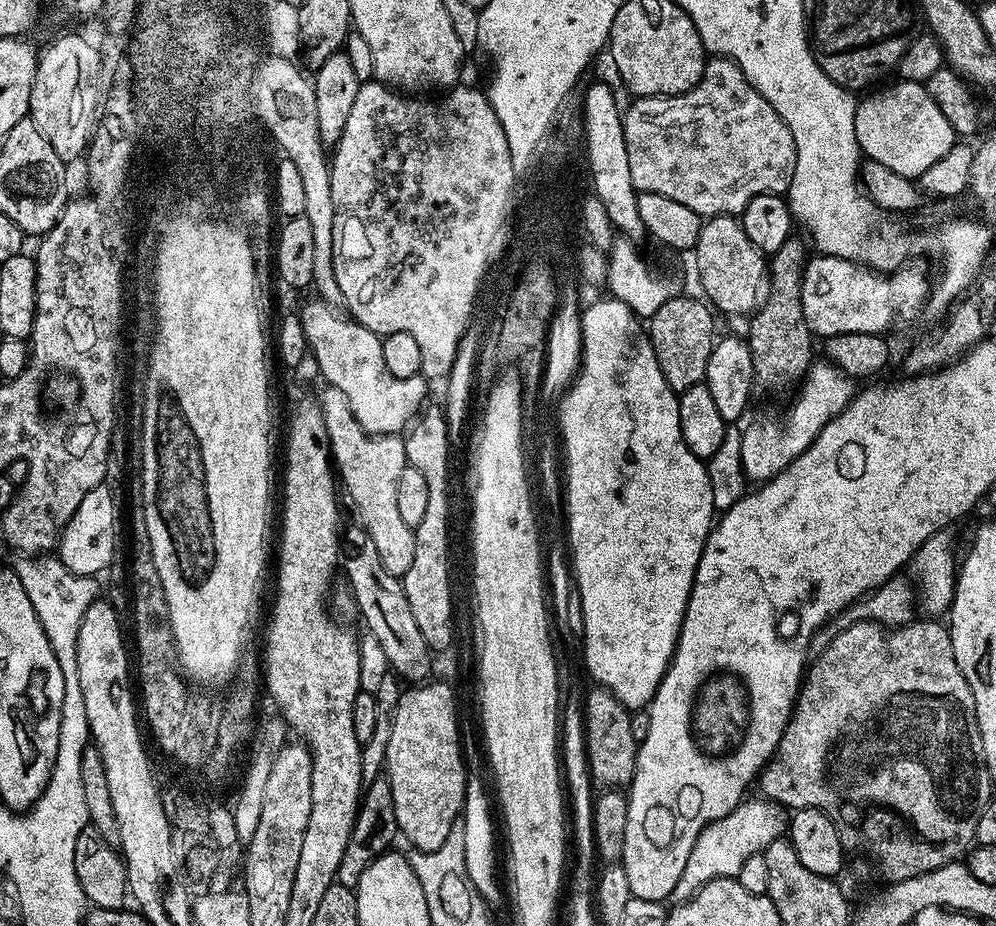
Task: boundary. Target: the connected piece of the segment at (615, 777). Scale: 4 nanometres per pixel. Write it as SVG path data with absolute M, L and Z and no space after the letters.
M599 686L593 687L593 692L583 697L583 724L584 745L587 748L588 771L591 775L591 783L600 790L620 790L631 785L632 775L636 773L636 754L638 744L634 740L631 730L631 718L633 713L625 708L613 692Z

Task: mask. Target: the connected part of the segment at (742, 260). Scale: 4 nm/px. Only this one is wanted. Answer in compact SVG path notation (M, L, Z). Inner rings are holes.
M713 216L705 219L700 228L694 255L696 272L700 275L701 286L704 287L703 295L717 313L725 312L728 316L748 318L764 303L768 290L769 261L765 253L760 252L754 242L750 242L737 217Z

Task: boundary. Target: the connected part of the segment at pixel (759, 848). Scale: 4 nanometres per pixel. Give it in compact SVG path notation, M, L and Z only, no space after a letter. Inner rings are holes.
M745 798L728 816L723 816L705 826L694 842L694 850L690 850L690 858L686 858L686 870L682 870L682 878L678 878L678 886L674 886L671 899L685 904L704 884L718 878L739 877L742 862L746 858L764 853L770 842L781 839L787 831L789 813L781 805L763 798Z

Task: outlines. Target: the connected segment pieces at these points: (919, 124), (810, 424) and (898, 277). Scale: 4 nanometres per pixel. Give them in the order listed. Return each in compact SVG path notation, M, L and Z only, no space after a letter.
M897 79L895 83L889 88L877 87L869 91L865 95L869 96L857 103L854 114L854 134L860 143L861 153L867 159L882 162L882 166L890 166L894 174L919 178L926 170L930 170L930 166L934 166L934 162L938 162L938 158L946 158L946 154L950 154L952 147L958 143L958 137L946 114L938 110L938 102L930 98L927 87L921 81Z
M827 362L813 363L799 385L796 401L781 416L768 412L741 431L742 466L749 481L767 482L789 468L818 438L818 434L852 401L853 377Z
M816 254L805 264L800 277L802 290L802 314L817 337L827 338L838 334L877 334L887 333L887 328L895 320L912 320L925 311L930 295L930 280L920 268L901 266L887 274L881 274L867 266L855 264L852 260L837 260L823 254Z

